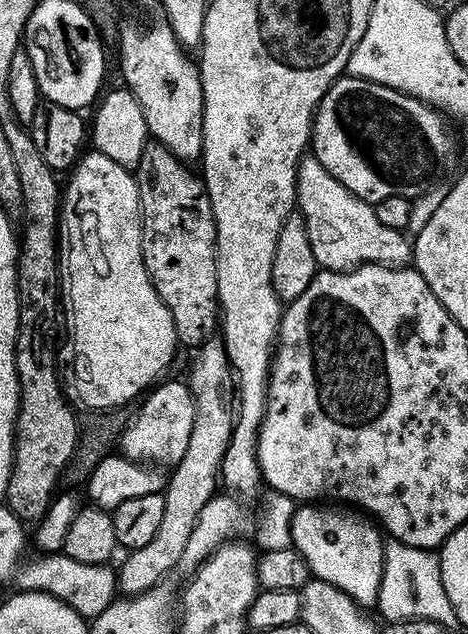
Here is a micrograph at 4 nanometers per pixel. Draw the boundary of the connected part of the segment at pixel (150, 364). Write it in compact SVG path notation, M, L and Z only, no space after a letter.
M96 151L86 152L72 173L69 189L67 185L63 193L68 202L63 209L63 233L69 236L69 258L64 258L63 265L69 268L67 305L73 308L73 385L89 411L113 411L137 396L140 398L162 376L160 373L168 367L179 342L171 311L161 302L145 266L136 176L119 167L115 159L107 159L107 155Z

